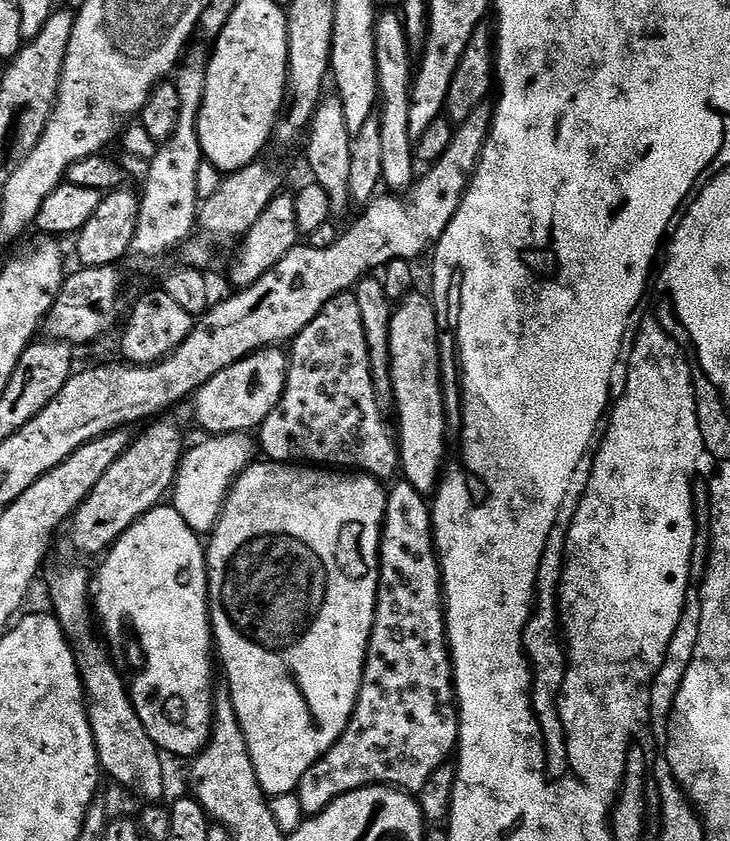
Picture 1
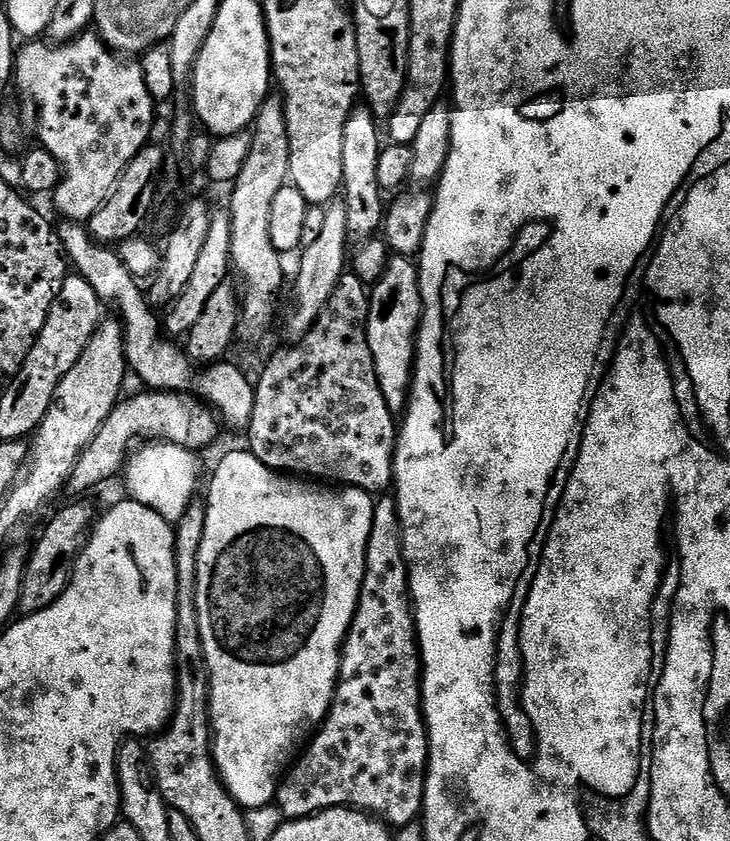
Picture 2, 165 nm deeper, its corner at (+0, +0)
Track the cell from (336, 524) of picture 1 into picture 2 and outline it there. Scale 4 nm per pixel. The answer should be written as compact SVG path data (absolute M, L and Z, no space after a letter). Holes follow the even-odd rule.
M250 450L243 451L226 453L217 462L216 469L212 472L212 481L208 484L206 528L202 534L196 567L196 613L202 634L204 665L208 667L208 718L212 730L212 761L216 763L216 773L220 775L225 790L233 796L241 809L251 810L275 801L276 789L279 788L282 777L305 747L310 734L319 729L332 708L336 682L340 678L340 653L360 601L376 500L373 493L364 492L361 488L325 486L320 482L309 482L304 478L293 478L283 472L276 472L267 468Z

